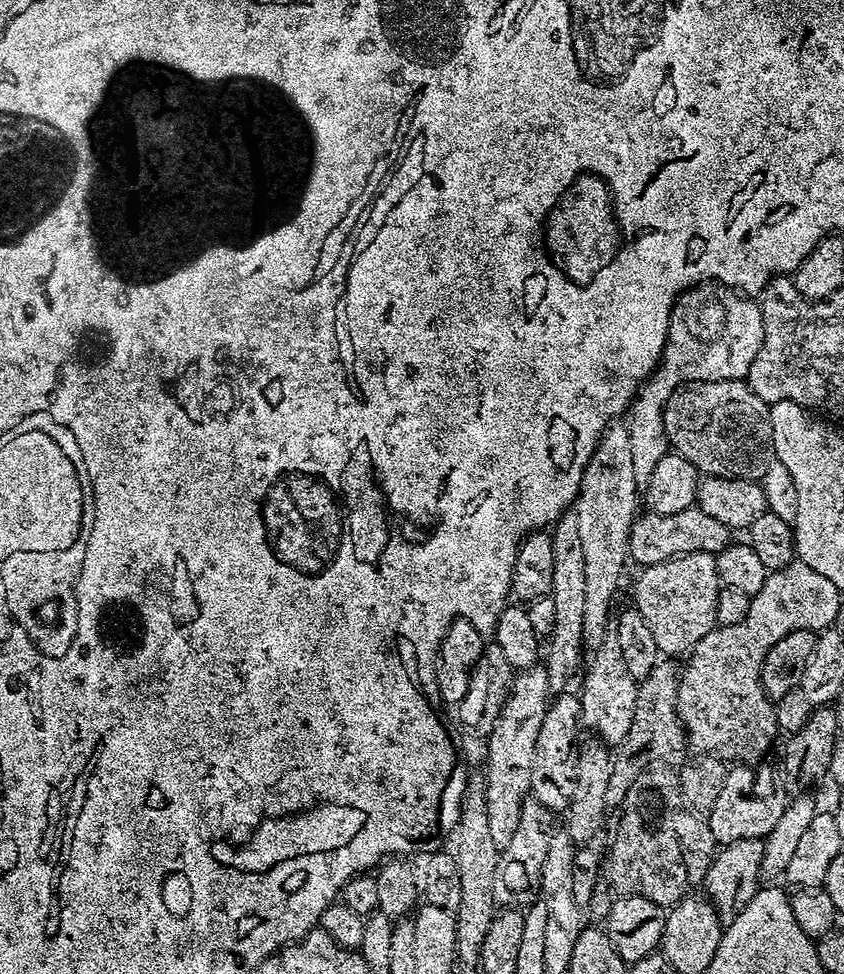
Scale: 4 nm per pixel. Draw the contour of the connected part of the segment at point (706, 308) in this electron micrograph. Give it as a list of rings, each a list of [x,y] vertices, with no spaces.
[[[715,282],[697,284],[695,288],[688,288],[676,298],[676,305],[668,319],[668,334],[664,341],[664,354],[654,375],[647,381],[646,392],[652,396],[637,395],[626,413],[626,427],[630,438],[630,459],[634,462],[634,474],[637,485],[647,485],[650,474],[662,458],[669,455],[670,445],[668,435],[664,429],[665,398],[681,384],[690,380],[744,380],[750,366],[762,346],[762,314],[760,305],[755,299],[741,294],[731,288]]]

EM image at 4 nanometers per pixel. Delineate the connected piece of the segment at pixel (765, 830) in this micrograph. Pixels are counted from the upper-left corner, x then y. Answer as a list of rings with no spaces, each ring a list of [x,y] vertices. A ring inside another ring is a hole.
[[[736,766],[725,775],[722,786],[714,798],[712,807],[706,813],[708,835],[717,845],[733,844],[739,840],[760,840],[774,830],[782,811],[782,800],[776,797],[772,785],[772,772],[760,768],[755,772],[752,766]]]

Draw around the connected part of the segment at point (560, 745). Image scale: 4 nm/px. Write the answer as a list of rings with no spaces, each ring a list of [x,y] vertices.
[[[557,695],[545,707],[542,724],[538,726],[538,734],[533,742],[532,761],[528,767],[528,792],[531,799],[545,810],[563,809],[572,789],[572,762],[578,748],[576,724],[578,728],[580,701],[575,695],[568,695]]]

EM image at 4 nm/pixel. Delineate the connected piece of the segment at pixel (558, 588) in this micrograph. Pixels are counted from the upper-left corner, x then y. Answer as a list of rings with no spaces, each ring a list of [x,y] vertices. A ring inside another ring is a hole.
[[[569,510],[555,521],[550,535],[554,554],[550,593],[553,602],[553,618],[547,629],[548,637],[543,637],[538,662],[544,667],[549,693],[560,694],[567,689],[564,687],[568,684],[568,671],[580,660],[580,644],[582,645],[583,635],[581,622],[584,605],[584,567],[582,566],[582,542],[578,539],[578,518],[575,511]]]

